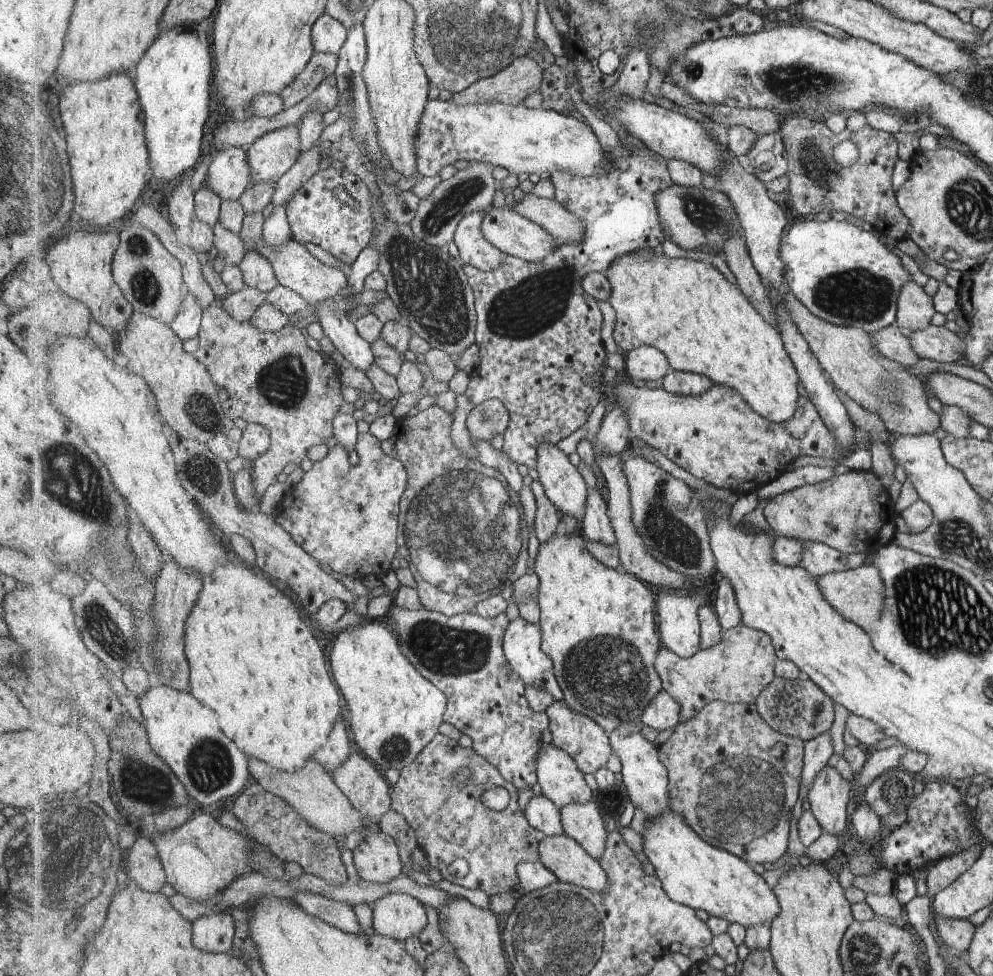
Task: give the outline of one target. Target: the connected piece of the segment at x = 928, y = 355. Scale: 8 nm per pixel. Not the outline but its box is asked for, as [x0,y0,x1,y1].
[907,325,965,363]

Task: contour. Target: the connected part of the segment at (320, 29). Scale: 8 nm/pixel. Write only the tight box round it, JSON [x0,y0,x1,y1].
[312,13,348,55]

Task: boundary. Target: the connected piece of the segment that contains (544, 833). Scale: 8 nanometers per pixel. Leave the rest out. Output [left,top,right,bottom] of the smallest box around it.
[525,793,565,837]

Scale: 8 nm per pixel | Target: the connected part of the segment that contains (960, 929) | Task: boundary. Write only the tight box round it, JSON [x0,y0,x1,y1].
[935,918,974,954]

